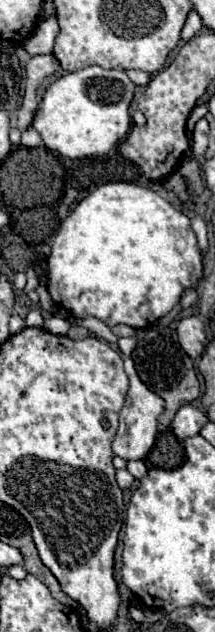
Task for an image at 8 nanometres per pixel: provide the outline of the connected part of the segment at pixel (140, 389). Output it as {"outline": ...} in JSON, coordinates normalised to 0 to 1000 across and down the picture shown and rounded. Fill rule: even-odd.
{"outline":[[[651,521],[637,524],[623,533],[553,535],[553,551],[572,557],[572,570],[581,570],[581,589],[609,601],[609,611],[600,611],[600,620],[591,620],[591,633],[581,633],[581,642],[563,649],[563,658],[553,658],[553,677],[544,677],[544,687],[526,693],[526,715],[535,722],[563,722],[572,728],[665,728],[684,722],[684,715],[702,712],[712,699],[721,699],[721,690],[730,690],[730,658],[758,652],[758,630],[730,627],[721,620],[702,620],[637,595],[628,589],[628,579],[619,579],[619,570],[609,570],[609,557],[628,551],[628,541],[647,535],[665,535],[679,521]]]}

